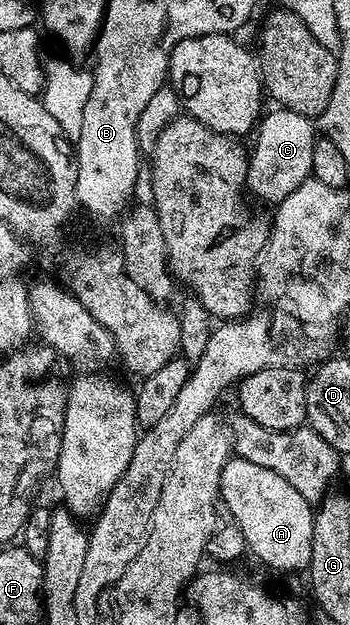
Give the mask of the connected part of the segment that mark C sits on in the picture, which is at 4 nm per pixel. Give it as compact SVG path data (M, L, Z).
M282 107L269 110L261 117L255 131L255 145L251 147L249 166L246 168L246 188L248 192L276 205L290 196L305 181L312 176L314 145L319 132L316 131L310 116L295 113Z

